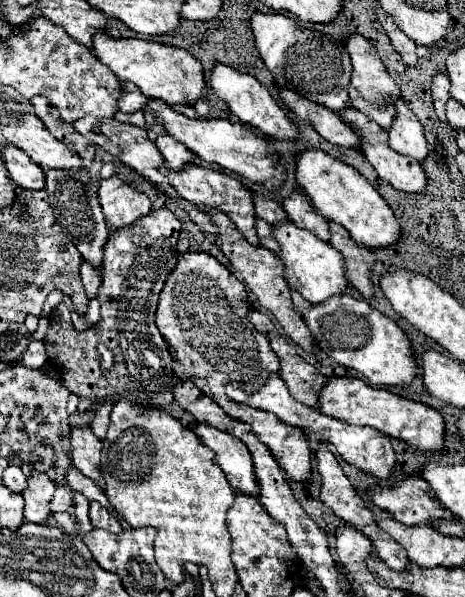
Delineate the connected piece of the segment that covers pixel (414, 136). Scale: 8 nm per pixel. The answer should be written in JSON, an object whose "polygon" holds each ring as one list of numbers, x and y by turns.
{"polygon":[[399,99,397,103,397,117,393,127,389,129,389,145,399,155,409,155,417,161,423,161,427,157,427,139,423,125,403,99]]}

